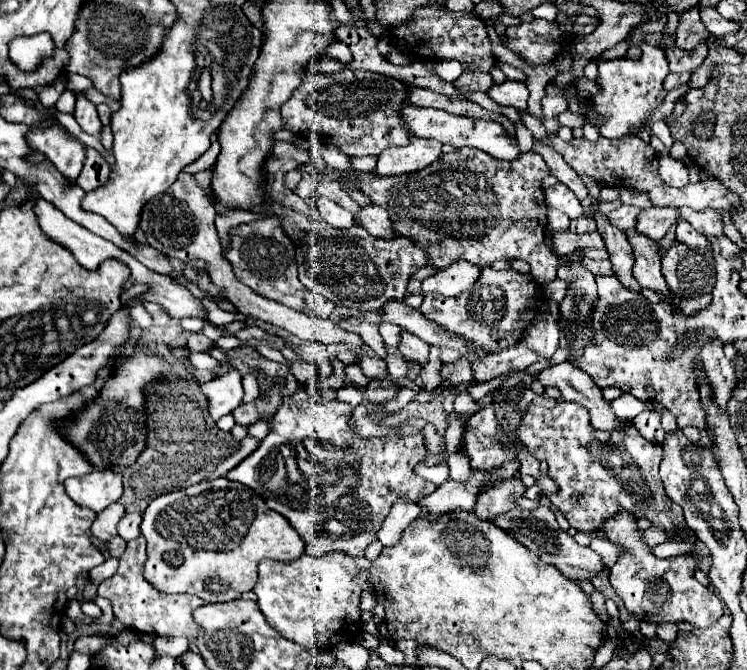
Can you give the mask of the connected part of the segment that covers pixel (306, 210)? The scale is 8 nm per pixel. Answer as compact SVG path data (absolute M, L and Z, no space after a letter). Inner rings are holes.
M275 142L273 150L267 158L267 164L265 164L267 192L265 192L263 204L259 208L255 208L255 212L259 212L259 210L265 210L267 206L271 206L277 216L283 216L283 226L297 248L301 282L307 288L311 288L313 292L323 294L337 306L347 306L347 308L355 308L355 310L371 310L373 312L373 310L379 310L391 298L403 300L409 276L413 276L423 266L429 266L431 260L427 258L427 254L423 254L423 250L419 250L419 246L415 246L415 242L411 242L411 238L397 236L393 240L381 240L381 238L373 238L371 234L367 234L367 230L363 230L363 226L359 226L359 224L353 226L351 230L337 230L337 228L329 226L313 206L309 206L303 198L299 198L293 190L289 190L285 186L285 174L307 164L309 158L311 158L311 152L307 148L299 148L293 142Z

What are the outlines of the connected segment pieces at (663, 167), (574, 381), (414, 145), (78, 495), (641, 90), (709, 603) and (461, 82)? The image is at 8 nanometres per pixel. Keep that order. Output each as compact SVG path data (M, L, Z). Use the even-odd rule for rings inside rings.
M670 156L659 157L659 174L665 184L681 188L689 184L689 170L681 160L675 160Z
M569 362L549 366L539 372L539 382L545 388L557 388L565 402L575 402L591 412L591 424L597 430L621 430L631 422L619 420L601 396L601 388L589 374Z
M411 138L407 146L387 148L381 152L373 174L379 176L401 176L427 168L441 156L441 144L425 138Z
M93 470L81 478L67 478L65 492L75 504L99 514L121 498L119 482L121 476L111 470Z
M641 42L641 52L643 54L639 60L607 60L599 64L597 82L601 92L589 100L587 120L597 124L601 136L605 138L621 138L629 134L631 126L639 128L643 120L651 116L653 108L657 108L665 98L663 80L669 74L669 64L663 48ZM599 116L603 116L605 122L601 122Z
M619 512L611 522L605 522L603 532L611 542L623 546L627 552L611 568L609 582L629 614L647 622L689 622L695 628L707 628L723 616L723 602L719 596L693 578L693 570L699 564L695 558L675 556L661 560L651 554L629 512Z
M463 72L453 84L457 86L457 90L463 92L475 92L475 90L487 92L493 86L493 76L487 72Z

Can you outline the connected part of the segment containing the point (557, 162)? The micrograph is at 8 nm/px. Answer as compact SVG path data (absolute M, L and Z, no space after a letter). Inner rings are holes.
M533 146L533 152L537 152L537 154L541 154L543 156L543 160L547 162L547 166L549 166L549 170L551 170L551 174L559 180L559 182L563 182L563 184L567 184L577 196L583 196L583 180L581 180L581 176L575 172L575 170L571 170L571 166L567 166L567 162L563 160L563 156L559 156L555 150L551 152L547 146Z

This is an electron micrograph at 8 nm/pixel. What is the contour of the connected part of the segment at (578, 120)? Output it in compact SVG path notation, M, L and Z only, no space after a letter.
M565 110L563 114L559 114L559 116L557 116L557 120L559 120L559 124L561 124L561 126L569 126L569 128L581 128L581 126L583 126L583 122L585 122L585 118L583 118L583 116L573 114L573 112L569 112L569 110Z

